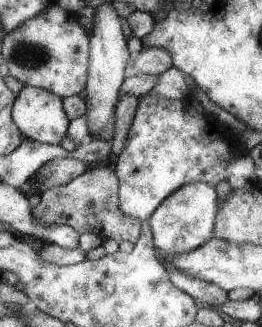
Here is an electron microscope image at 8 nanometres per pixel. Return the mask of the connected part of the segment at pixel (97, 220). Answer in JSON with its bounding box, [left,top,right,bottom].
[31,164,142,244]

